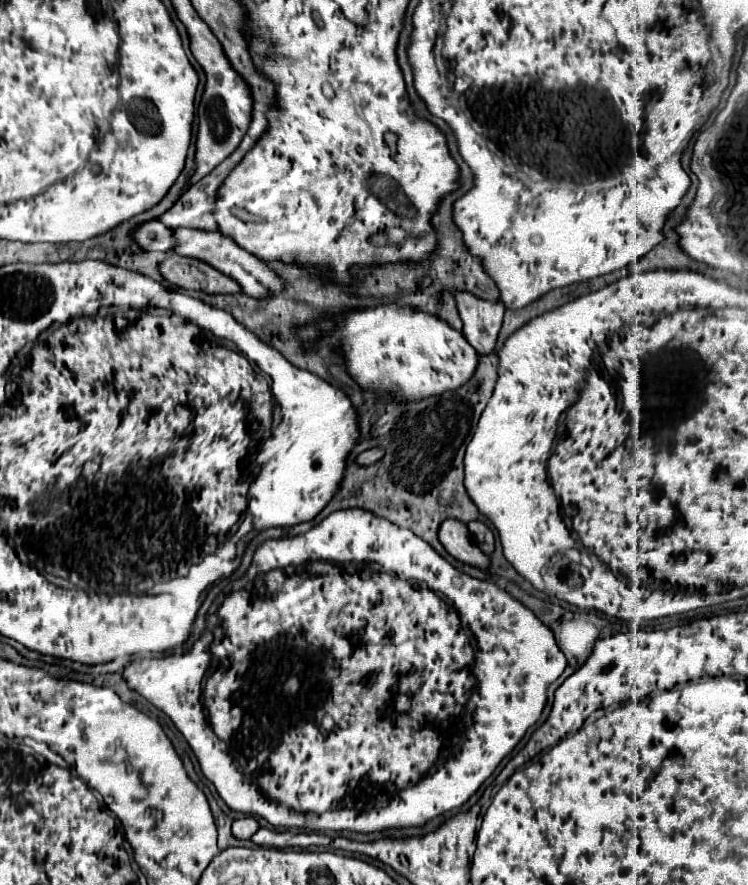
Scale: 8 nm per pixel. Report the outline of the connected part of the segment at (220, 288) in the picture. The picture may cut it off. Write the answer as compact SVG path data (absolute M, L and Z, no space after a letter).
M170 255L160 265L162 275L166 281L182 287L182 289L196 289L204 293L242 293L240 285L220 271L212 271L212 267L200 259L184 257L184 255Z

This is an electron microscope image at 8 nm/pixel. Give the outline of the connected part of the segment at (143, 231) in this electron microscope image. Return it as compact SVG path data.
M148 221L142 227L138 227L134 231L134 239L144 251L158 251L158 253L170 255L176 249L174 233L160 221Z

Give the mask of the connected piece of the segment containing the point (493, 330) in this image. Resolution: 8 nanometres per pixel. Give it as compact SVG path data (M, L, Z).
M456 293L458 311L464 321L464 337L478 351L478 355L490 355L496 351L498 333L504 321L502 301L482 301L472 293Z

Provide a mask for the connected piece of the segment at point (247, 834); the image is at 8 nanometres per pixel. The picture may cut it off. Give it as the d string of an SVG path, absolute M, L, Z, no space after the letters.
M252 817L236 819L236 821L232 823L232 833L234 833L234 837L238 837L238 839L250 839L258 829L260 829L260 823L258 823L256 819L252 819Z

